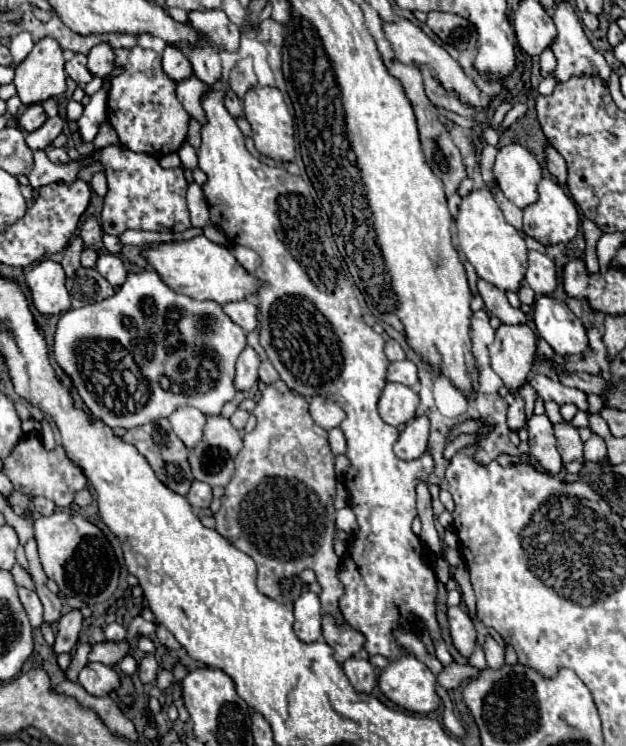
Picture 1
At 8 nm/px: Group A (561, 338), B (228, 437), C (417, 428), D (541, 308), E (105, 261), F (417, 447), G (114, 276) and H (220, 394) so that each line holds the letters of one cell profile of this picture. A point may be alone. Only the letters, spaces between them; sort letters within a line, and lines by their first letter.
A D
B
C F
E G
H

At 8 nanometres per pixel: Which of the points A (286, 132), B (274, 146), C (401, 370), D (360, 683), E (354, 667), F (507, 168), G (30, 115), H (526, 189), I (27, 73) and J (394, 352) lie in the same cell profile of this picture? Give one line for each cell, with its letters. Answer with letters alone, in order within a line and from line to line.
A B
C
D E
F H
G
I
J

